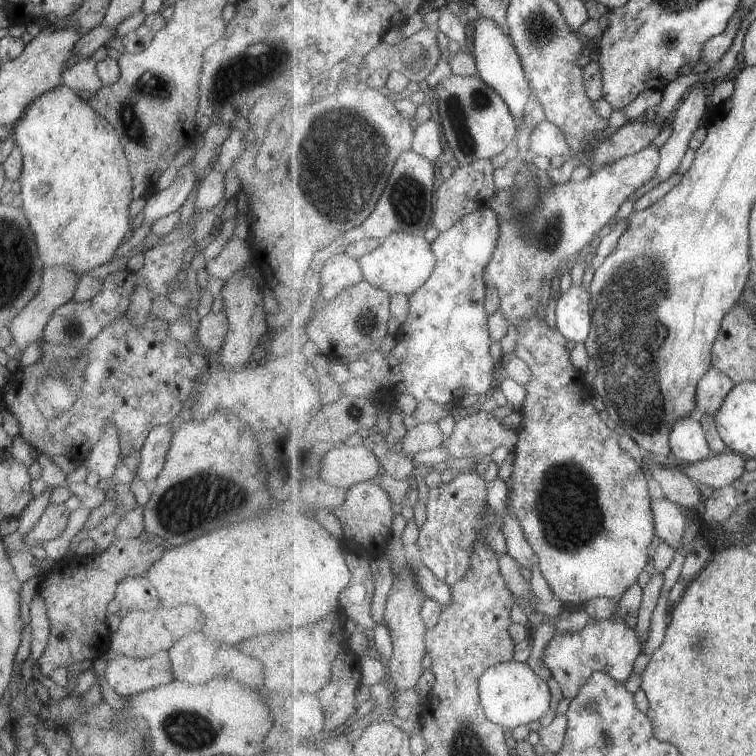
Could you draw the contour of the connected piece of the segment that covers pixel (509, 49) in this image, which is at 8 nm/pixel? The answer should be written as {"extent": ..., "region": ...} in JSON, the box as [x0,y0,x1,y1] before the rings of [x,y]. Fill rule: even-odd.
{"extent":[475,16,533,120],"region":[[[481,16],[475,28],[475,48],[479,75],[501,93],[511,106],[516,118],[523,120],[525,116],[528,116],[526,106],[530,102],[533,88],[527,78],[527,70],[513,37],[497,20]]]}

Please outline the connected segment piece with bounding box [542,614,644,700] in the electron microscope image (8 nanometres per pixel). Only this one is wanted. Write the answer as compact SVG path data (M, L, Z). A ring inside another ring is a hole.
M616 616L592 622L588 627L574 634L556 633L548 642L542 660L557 678L565 692L565 698L576 699L582 687L589 683L594 673L609 672L619 681L626 682L634 674L636 660L643 654L644 644L635 628L630 628L625 618Z

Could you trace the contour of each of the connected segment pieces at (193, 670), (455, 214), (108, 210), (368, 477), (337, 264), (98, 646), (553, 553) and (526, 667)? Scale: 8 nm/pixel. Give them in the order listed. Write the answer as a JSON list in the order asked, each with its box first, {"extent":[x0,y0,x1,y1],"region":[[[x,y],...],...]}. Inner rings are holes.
[{"extent":[168,632,264,686],"region":[[[192,632],[188,636],[182,636],[178,640],[178,644],[173,644],[168,652],[176,681],[204,684],[214,676],[222,676],[222,678],[236,678],[248,686],[262,686],[264,684],[262,664],[256,658],[250,658],[250,656],[238,652],[234,646],[226,646],[226,644],[208,640],[202,632]]]},{"extent":[434,159,497,233],"region":[[[482,159],[471,165],[461,165],[449,179],[441,184],[436,192],[434,226],[442,233],[449,231],[456,223],[460,223],[466,215],[488,206],[497,191],[497,178],[490,160]]]},{"extent":[12,85,133,276],"region":[[[60,85],[32,102],[14,125],[12,133],[23,156],[18,202],[34,230],[44,266],[70,265],[82,276],[110,262],[128,230],[132,230],[128,210],[133,200],[133,178],[116,129],[88,101],[78,96],[76,90]]]},{"extent":[321,444,384,489],"region":[[[347,444],[332,447],[323,458],[321,478],[327,483],[351,489],[364,481],[378,480],[384,468],[368,446]]]},{"extent":[318,252,365,300],"region":[[[346,252],[340,256],[334,256],[326,268],[318,267],[320,280],[324,278],[322,286],[320,286],[320,297],[322,298],[322,294],[324,294],[328,300],[336,298],[347,288],[356,286],[365,279],[361,261]]]},{"extent":[37,538,165,679],"region":[[[114,538],[105,551],[79,559],[72,557],[57,561],[41,576],[38,594],[44,599],[51,633],[37,664],[47,679],[56,668],[83,660],[93,662],[108,653],[112,634],[106,621],[106,606],[115,600],[118,583],[128,577],[146,577],[151,565],[165,552],[164,547],[150,540]]]},{"extent":[511,315,656,608],"region":[[[533,315],[519,325],[521,338],[516,350],[516,355],[523,358],[530,366],[533,372],[532,380],[527,386],[528,396],[524,403],[524,424],[518,429],[521,434],[519,450],[516,453],[514,462],[514,471],[511,480],[514,488],[512,490],[512,506],[517,512],[518,518],[522,521],[526,536],[533,544],[537,552],[538,562],[546,578],[550,581],[558,599],[562,599],[567,607],[581,608],[586,606],[591,600],[598,597],[610,597],[621,601],[624,595],[634,587],[642,572],[646,570],[650,562],[650,552],[652,552],[652,542],[656,540],[656,518],[654,518],[654,507],[652,503],[652,494],[650,494],[650,484],[644,472],[644,464],[636,462],[632,456],[620,444],[621,432],[613,428],[611,421],[606,421],[600,414],[601,410],[596,408],[593,403],[595,391],[590,390],[588,376],[586,371],[580,370],[573,361],[573,352],[568,350],[568,338],[558,329],[552,328],[548,322],[540,321],[538,316]]]},{"extent":[481,661,553,730],"region":[[[505,661],[489,668],[481,678],[482,704],[491,721],[514,730],[522,724],[530,724],[551,714],[553,692],[550,683],[536,674],[530,664]]]}]

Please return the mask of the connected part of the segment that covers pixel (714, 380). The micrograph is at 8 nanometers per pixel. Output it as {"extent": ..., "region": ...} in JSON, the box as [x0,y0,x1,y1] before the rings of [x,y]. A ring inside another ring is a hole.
{"extent":[694,366,736,418],"region":[[[713,366],[701,380],[694,416],[697,418],[706,415],[716,416],[736,385],[732,378]]]}

